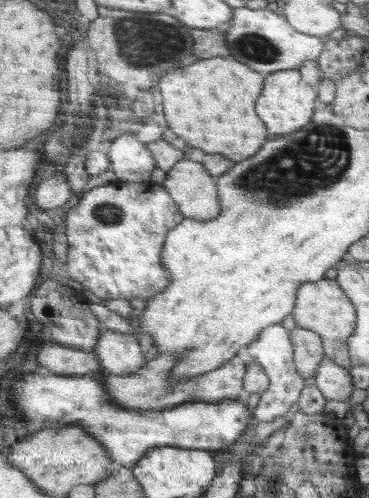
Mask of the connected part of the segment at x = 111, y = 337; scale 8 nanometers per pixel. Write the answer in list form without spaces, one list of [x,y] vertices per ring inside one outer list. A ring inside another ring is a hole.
[[[107,331],[95,349],[104,373],[133,375],[146,367],[153,355],[143,353],[139,336]]]

